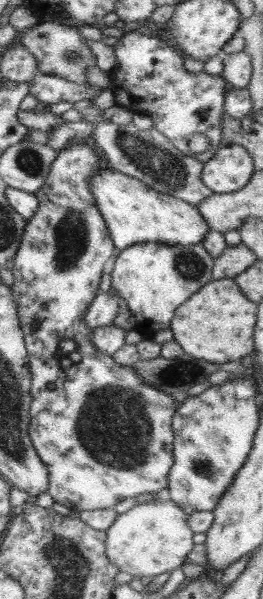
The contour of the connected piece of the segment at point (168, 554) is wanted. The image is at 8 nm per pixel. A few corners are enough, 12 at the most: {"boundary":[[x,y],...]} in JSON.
{"boundary":[[164,494],[117,514],[105,552],[119,572],[155,578],[195,545]]}

